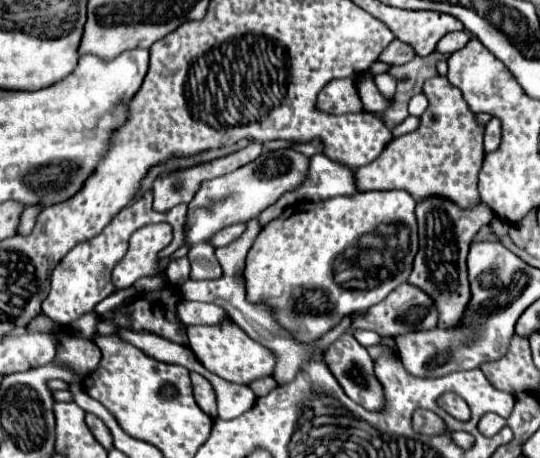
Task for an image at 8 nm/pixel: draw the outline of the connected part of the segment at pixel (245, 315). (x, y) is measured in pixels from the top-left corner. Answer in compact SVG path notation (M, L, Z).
M251 219L247 221L247 229L245 233L235 239L233 243L229 243L227 247L219 247L215 251L219 263L221 263L221 269L223 269L223 275L219 279L207 279L207 281L187 281L181 291L185 293L185 297L191 297L191 301L203 301L203 303L215 303L219 307L226 309L226 312L233 321L241 329L251 337L254 341L260 343L264 347L271 349L277 359L277 364L273 371L273 377L279 385L288 383L291 379L295 379L295 375L301 371L301 367L305 365L305 361L315 353L325 353L327 347L341 337L345 330L351 326L351 315L344 317L341 322L334 327L331 331L325 334L321 339L317 339L315 343L303 343L299 339L295 339L291 335L291 331L287 331L273 315L271 307L263 305L263 303L251 303L246 299L246 282L245 282L245 257L253 245L253 241L257 239L261 231L261 223L259 219Z

